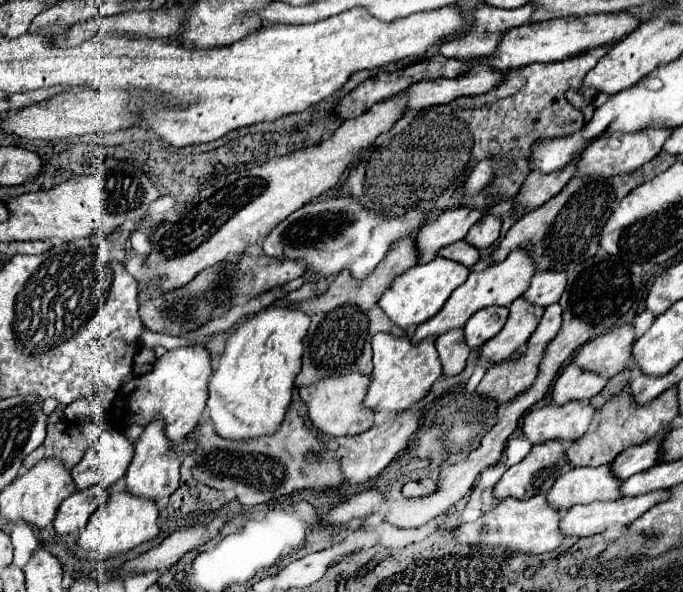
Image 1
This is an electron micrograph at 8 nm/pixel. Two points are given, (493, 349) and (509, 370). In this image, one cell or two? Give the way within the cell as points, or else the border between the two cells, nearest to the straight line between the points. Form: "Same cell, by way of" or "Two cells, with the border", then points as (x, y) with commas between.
Two cells, with the border (497, 364), (507, 359), (510, 359)

